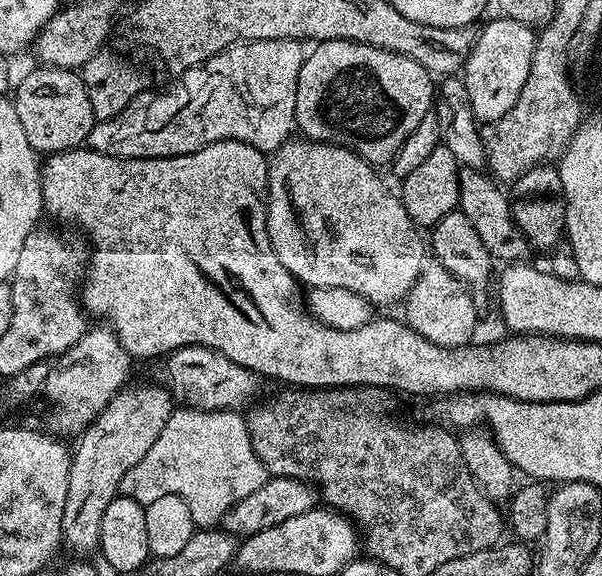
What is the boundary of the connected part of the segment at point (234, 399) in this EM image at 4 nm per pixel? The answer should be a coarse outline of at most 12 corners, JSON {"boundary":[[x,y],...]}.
{"boundary":[[207,346],[165,362],[173,401],[238,412],[257,399],[259,375]]}

